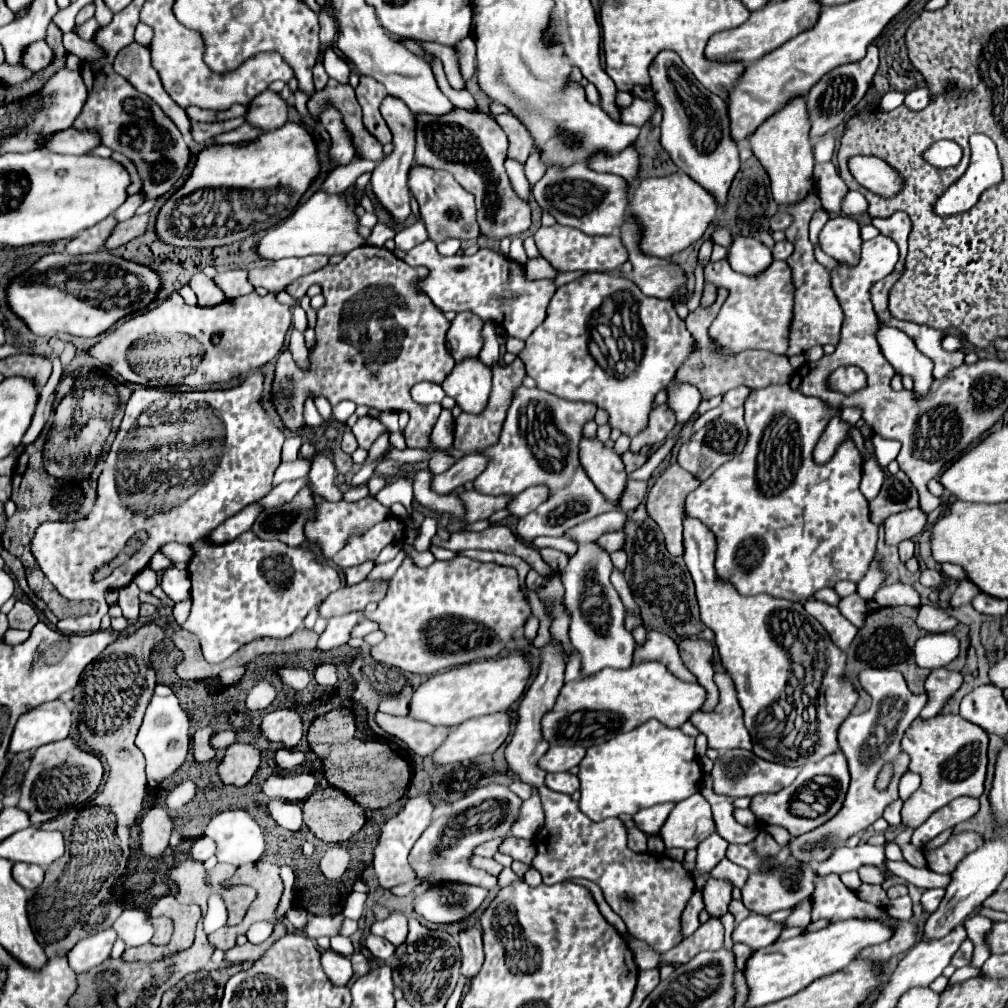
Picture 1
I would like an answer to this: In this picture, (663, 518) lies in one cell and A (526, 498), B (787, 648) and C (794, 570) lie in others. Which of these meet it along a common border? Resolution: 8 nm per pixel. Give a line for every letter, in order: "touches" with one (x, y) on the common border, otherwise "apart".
A: apart
B: touches (682, 533)
C: touches (688, 493)

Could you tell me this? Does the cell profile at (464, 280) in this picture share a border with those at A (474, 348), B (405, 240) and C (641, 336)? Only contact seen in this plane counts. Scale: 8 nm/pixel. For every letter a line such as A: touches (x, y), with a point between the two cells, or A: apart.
A: touches (472, 313)
B: touches (417, 245)
C: touches (545, 316)

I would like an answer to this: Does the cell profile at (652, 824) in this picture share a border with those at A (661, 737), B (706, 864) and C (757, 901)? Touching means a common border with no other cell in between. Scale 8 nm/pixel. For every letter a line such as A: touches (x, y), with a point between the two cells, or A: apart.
A: touches (652, 805)
B: apart
C: apart

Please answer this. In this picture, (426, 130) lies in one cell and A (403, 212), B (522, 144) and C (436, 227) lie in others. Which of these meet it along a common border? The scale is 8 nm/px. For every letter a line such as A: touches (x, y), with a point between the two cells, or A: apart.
A: touches (414, 138)
B: touches (505, 134)
C: touches (461, 187)

